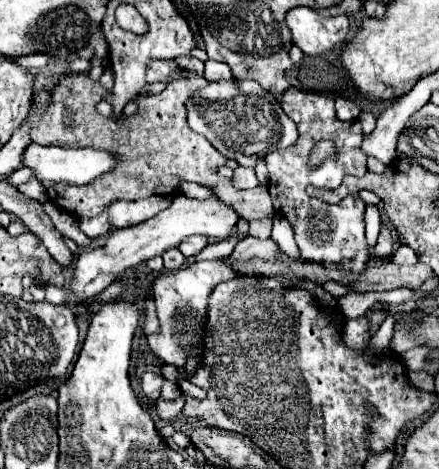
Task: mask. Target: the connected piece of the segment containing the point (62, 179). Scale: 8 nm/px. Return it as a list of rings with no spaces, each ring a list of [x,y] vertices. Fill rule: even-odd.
[[[30,143],[22,157],[24,165],[36,171],[38,181],[48,183],[70,183],[70,185],[86,185],[94,181],[96,177],[108,173],[118,163],[118,157],[104,149],[94,147],[78,147],[78,149],[66,149],[66,147],[42,147],[36,143]]]

